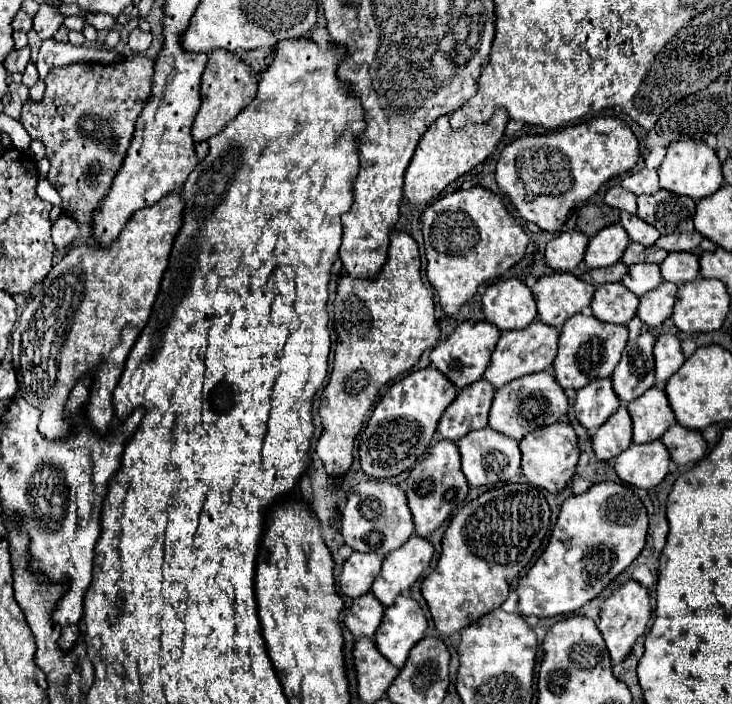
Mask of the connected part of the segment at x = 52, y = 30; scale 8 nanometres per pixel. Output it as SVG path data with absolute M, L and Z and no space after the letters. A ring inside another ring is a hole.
M41 5L33 19L33 29L41 39L50 39L57 32L57 29L63 24L64 16L59 13L59 9Z

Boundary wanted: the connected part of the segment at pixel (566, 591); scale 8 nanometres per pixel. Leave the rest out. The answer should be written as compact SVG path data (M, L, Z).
M595 483L585 493L569 497L549 543L525 577L517 583L523 617L557 617L595 599L641 553L647 535L647 513L639 497L619 483Z

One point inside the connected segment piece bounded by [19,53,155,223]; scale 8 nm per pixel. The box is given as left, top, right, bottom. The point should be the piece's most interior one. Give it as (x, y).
(86, 119)

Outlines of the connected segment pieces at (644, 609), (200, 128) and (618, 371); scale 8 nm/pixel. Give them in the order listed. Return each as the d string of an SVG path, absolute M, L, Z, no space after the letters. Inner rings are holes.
M637 581L623 583L611 597L605 599L605 603L601 607L601 615L599 615L597 627L599 627L605 643L607 643L607 649L609 649L613 665L621 663L629 655L633 643L645 633L649 619L651 619L649 593Z
M213 51L201 78L201 106L193 123L195 143L207 141L215 133L219 133L219 129L227 121L235 119L235 115L239 115L239 111L247 107L247 103L251 103L255 91L257 91L257 77L251 73L251 69L243 59L239 59L235 53L229 51Z
M649 331L627 343L621 361L611 375L613 391L619 401L629 403L655 385L653 345L655 337Z

